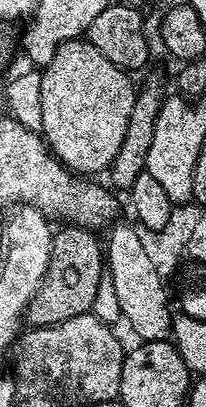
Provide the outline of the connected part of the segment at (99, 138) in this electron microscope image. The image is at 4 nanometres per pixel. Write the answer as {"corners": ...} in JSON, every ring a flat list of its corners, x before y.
{"corners":[[85,38,67,40,61,46,57,46,57,54,53,54,53,62,42,65,41,71,43,73,41,78,41,135,47,141,47,147,50,148,51,155,60,164,76,174,91,174,87,172,106,173,111,167,111,159,117,154,117,150,121,146,121,141,125,139,125,130,129,126,129,114,133,114,133,102,137,95,137,88,136,85,131,85,132,77,124,69,113,66,113,62,109,62,109,58,105,58,105,54,101,54,101,50,97,50]]}

